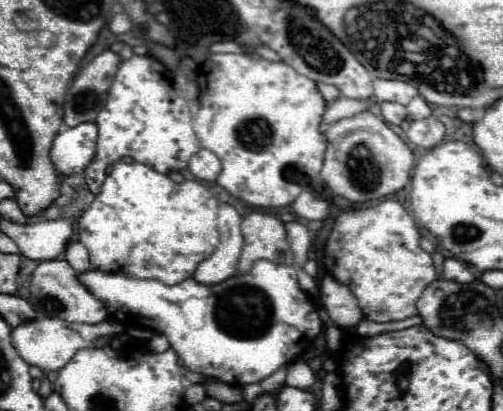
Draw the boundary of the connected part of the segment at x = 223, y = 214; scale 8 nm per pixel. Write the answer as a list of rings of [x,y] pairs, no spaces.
[[[221,205],[217,215],[217,227],[221,233],[221,241],[217,249],[199,263],[193,279],[203,285],[215,285],[223,279],[229,279],[237,273],[237,261],[243,249],[241,237],[241,217],[231,205]]]

